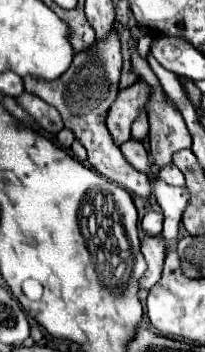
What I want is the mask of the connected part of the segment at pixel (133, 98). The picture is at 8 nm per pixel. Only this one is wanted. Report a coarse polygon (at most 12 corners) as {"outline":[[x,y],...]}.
{"outline":[[144,81],[122,89],[108,113],[116,145],[130,139],[130,125],[152,89]]}

